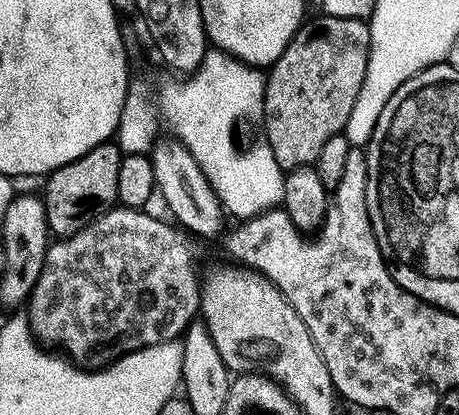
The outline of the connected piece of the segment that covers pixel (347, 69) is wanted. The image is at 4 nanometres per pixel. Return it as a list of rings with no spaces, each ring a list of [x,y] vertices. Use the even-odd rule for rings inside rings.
[[[318,16],[317,20],[309,19],[301,24],[286,50],[282,50],[282,54],[266,72],[263,139],[270,146],[278,166],[285,170],[315,165],[318,154],[322,154],[322,146],[326,146],[330,138],[343,133],[346,118],[350,118],[350,110],[354,110],[358,90],[362,90],[362,82],[366,78],[366,62],[370,50],[368,24],[354,17]]]

